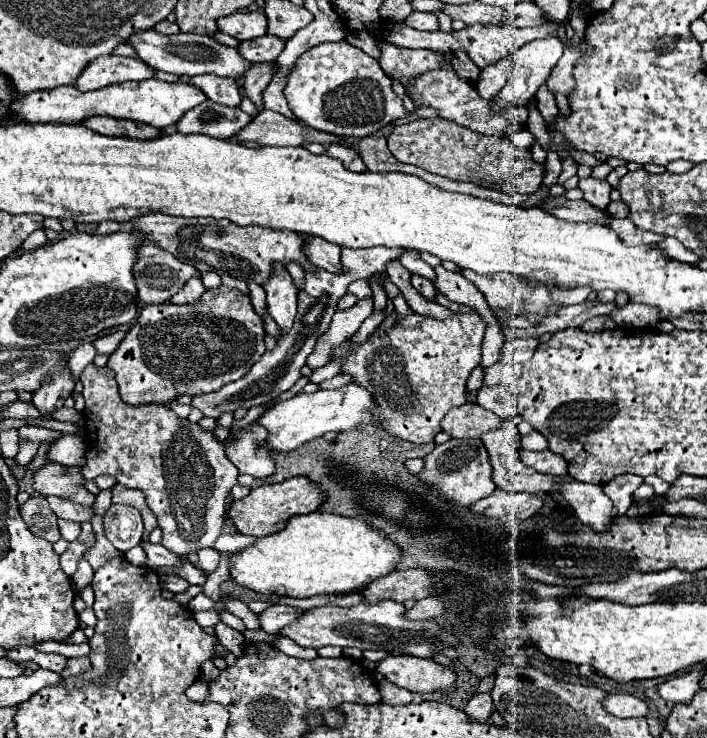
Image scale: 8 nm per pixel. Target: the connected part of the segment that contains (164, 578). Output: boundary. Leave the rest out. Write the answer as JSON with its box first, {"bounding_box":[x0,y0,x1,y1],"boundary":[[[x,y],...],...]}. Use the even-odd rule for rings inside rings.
{"bounding_box":[161,575,189,593],"boundary":[[[161,575],[161,587],[171,593],[181,593],[181,591],[187,591],[189,583],[177,575]]]}

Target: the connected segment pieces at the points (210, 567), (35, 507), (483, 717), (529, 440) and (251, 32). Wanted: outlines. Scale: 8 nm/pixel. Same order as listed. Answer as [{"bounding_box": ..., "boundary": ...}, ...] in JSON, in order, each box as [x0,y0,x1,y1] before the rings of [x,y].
[{"bounding_box":[197,549,219,573],"boundary":[[[205,549],[197,553],[199,561],[197,561],[197,569],[203,569],[205,573],[213,573],[217,563],[219,563],[219,553],[215,549]]]},{"bounding_box":[21,495,61,543],"boundary":[[[43,495],[29,497],[21,505],[21,517],[25,519],[27,527],[35,535],[39,535],[39,537],[43,537],[51,543],[61,539],[61,533],[59,533],[59,527],[57,527],[57,517],[53,515],[53,511],[51,511],[51,507],[49,507],[49,503]]]},{"bounding_box":[465,693,493,721],"boundary":[[[477,693],[467,705],[465,705],[465,713],[469,717],[473,717],[475,721],[489,721],[489,715],[493,711],[491,705],[491,695],[489,693]]]},{"bounding_box":[523,431,547,451],"boundary":[[[533,431],[533,433],[523,437],[523,447],[533,449],[533,451],[541,451],[541,449],[547,449],[547,439],[541,433]]]},{"bounding_box":[217,11,267,41],"boundary":[[[255,11],[255,13],[233,13],[227,17],[217,19],[217,27],[223,33],[229,33],[233,37],[237,37],[239,41],[247,41],[247,39],[255,39],[259,35],[267,33],[267,15],[263,11]]]}]

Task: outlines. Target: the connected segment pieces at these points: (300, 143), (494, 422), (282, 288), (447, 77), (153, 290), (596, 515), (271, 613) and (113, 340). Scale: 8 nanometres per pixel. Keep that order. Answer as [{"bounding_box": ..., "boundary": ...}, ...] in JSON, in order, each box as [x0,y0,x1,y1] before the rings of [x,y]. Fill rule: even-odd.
[{"bounding_box":[235,111,347,147],"boundary":[[[261,111],[241,133],[235,137],[237,141],[255,141],[259,145],[279,145],[279,147],[305,147],[309,143],[321,143],[325,147],[329,145],[347,145],[345,139],[317,131],[313,127],[307,127],[303,123],[285,119],[281,113],[275,111]]]},{"bounding_box":[441,403,501,439],"boundary":[[[465,403],[453,407],[441,421],[441,429],[451,437],[465,439],[465,437],[481,437],[487,431],[501,427],[501,417],[493,411],[485,411],[477,403]]]},{"bounding_box":[263,273,297,333],"boundary":[[[289,273],[279,275],[277,279],[271,279],[267,287],[263,287],[267,293],[267,309],[269,315],[275,319],[281,333],[291,331],[293,319],[297,313],[297,289],[293,285],[293,279]]]},{"bounding_box":[409,63,529,137],"boundary":[[[449,63],[445,67],[441,67],[441,69],[437,69],[437,71],[429,71],[429,73],[421,75],[421,79],[415,79],[409,89],[411,89],[413,101],[415,101],[417,107],[421,107],[421,105],[435,107],[435,109],[439,109],[441,117],[445,117],[449,121],[455,121],[455,123],[459,123],[463,127],[469,127],[471,131],[477,131],[477,133],[505,137],[505,135],[525,127],[525,123],[527,123],[527,115],[529,115],[529,107],[527,105],[513,107],[513,111],[507,111],[507,115],[503,115],[503,117],[493,115],[493,111],[489,111],[489,103],[491,101],[481,99],[477,95],[477,91],[475,91],[475,85],[471,85],[465,79],[459,79],[453,73]]]},{"bounding_box":[135,243,201,303],"boundary":[[[155,243],[141,247],[139,261],[135,263],[135,283],[141,303],[165,303],[193,277],[201,277],[201,273],[169,251]]]},{"bounding_box":[561,483,613,533],"boundary":[[[569,483],[569,487],[561,487],[561,495],[573,507],[577,519],[595,533],[603,533],[613,525],[613,503],[599,485]]]},{"bounding_box":[259,605,305,635],"boundary":[[[271,605],[269,609],[265,609],[265,611],[259,615],[259,619],[261,619],[261,629],[263,629],[265,633],[277,635],[283,627],[299,621],[301,615],[305,615],[305,609],[291,607],[291,605]]]},{"bounding_box":[93,331,125,355],"boundary":[[[115,331],[111,335],[95,339],[93,345],[97,349],[97,355],[111,355],[119,347],[119,343],[123,341],[123,337],[125,337],[125,331]]]}]

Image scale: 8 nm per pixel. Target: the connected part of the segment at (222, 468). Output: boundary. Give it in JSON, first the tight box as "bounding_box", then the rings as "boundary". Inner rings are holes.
{"bounding_box":[81,363,237,557],"boundary":[[[89,363],[81,373],[83,397],[85,397],[85,441],[87,441],[87,465],[81,469],[85,479],[95,479],[103,473],[113,475],[117,483],[133,487],[145,493],[149,509],[157,517],[157,525],[163,531],[161,545],[179,557],[197,553],[203,547],[213,547],[225,527],[225,495],[237,483],[237,467],[227,459],[225,447],[215,441],[211,431],[203,431],[199,425],[191,425],[187,419],[179,419],[165,405],[129,407],[117,393],[117,383],[109,375],[107,367],[95,367]]]}

